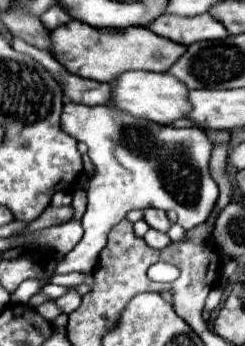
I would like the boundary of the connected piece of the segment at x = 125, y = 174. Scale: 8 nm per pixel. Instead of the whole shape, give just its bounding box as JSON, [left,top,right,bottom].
[53,104,219,274]

